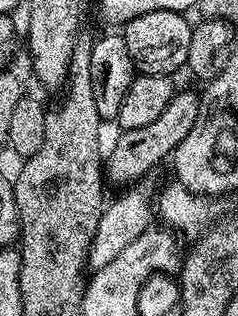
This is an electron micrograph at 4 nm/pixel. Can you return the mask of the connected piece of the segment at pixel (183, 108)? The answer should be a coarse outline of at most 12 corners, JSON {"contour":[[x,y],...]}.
{"contour":[[180,89],[169,108],[122,131],[105,178],[138,183],[170,159],[197,120],[200,95]]}

